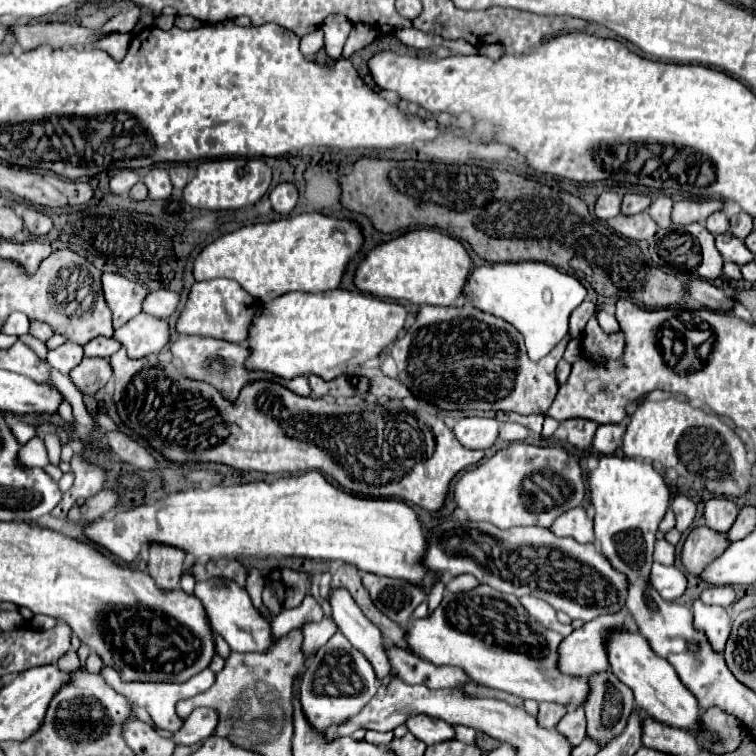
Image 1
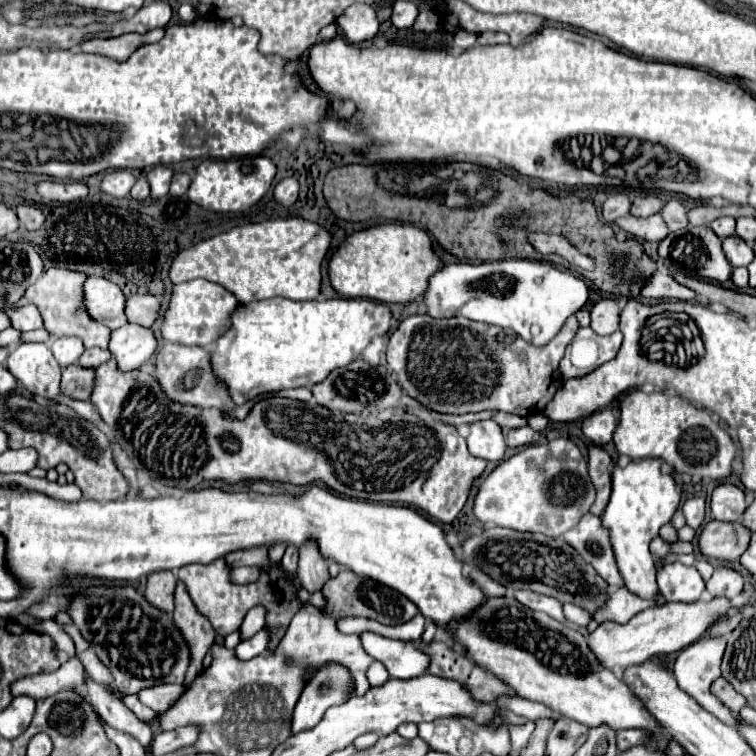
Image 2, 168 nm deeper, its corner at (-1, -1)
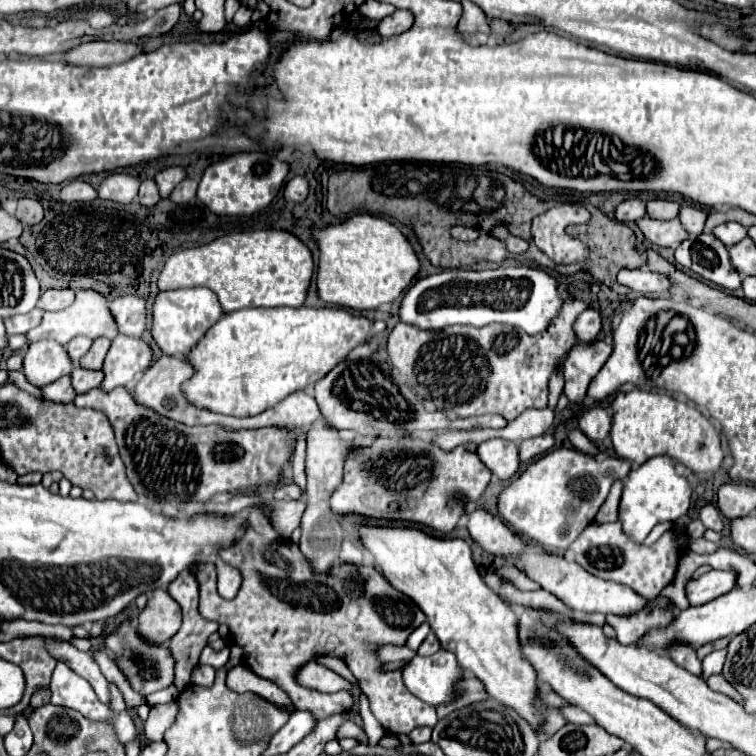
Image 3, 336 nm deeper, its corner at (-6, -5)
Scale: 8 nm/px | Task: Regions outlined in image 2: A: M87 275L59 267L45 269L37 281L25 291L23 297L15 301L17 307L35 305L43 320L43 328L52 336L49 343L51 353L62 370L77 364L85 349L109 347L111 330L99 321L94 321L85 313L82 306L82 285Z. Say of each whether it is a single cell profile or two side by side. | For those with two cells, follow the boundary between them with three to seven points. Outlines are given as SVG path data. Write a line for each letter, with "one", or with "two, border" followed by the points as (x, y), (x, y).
A: two, border (52, 337), (57, 335), (75, 335), (82, 341), (85, 348)

